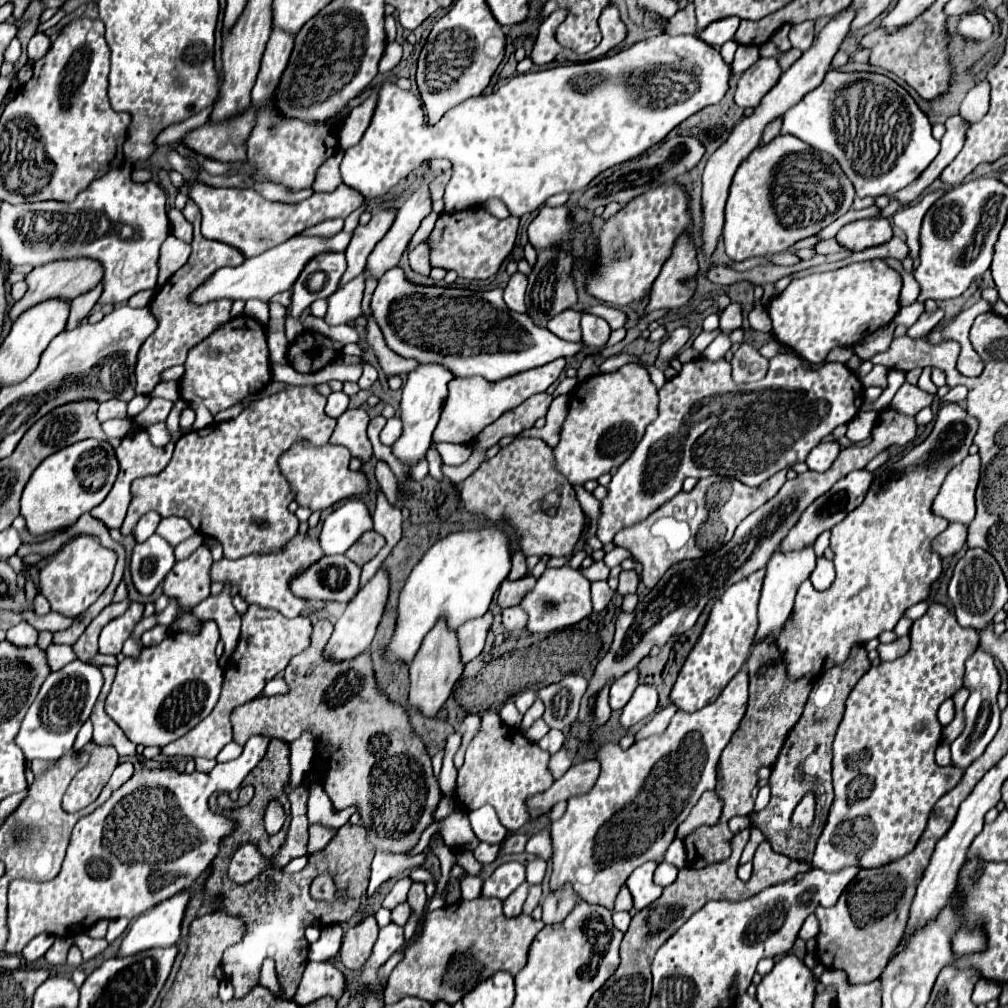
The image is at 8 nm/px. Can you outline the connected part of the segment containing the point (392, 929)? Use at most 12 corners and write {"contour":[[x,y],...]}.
{"contour":[[382,927],[358,983],[376,985],[376,971],[406,945],[404,927]]}

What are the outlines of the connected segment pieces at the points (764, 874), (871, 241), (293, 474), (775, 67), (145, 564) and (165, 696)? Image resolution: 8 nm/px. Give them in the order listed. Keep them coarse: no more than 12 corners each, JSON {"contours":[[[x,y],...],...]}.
{"contours":[[[766,840],[752,864],[754,887],[784,883],[810,869],[774,853]],[[886,217],[852,221],[836,235],[842,247],[862,251],[892,239]],[[296,441],[280,455],[298,505],[370,493],[350,451]],[[760,57],[738,79],[734,101],[756,107],[782,75],[774,57]],[[154,533],[130,559],[134,587],[150,595],[170,573],[174,549]],[[216,621],[124,657],[106,713],[164,747],[214,709]]]}

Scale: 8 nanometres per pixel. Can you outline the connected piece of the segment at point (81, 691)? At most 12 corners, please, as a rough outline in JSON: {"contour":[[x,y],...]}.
{"contour":[[98,667],[48,675],[16,743],[26,759],[58,759],[90,717]]}

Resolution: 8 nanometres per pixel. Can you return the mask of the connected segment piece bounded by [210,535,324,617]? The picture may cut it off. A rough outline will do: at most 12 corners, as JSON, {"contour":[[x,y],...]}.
{"contour":[[296,535],[280,553],[212,563],[210,579],[286,617],[322,609],[288,581],[322,557]]}

